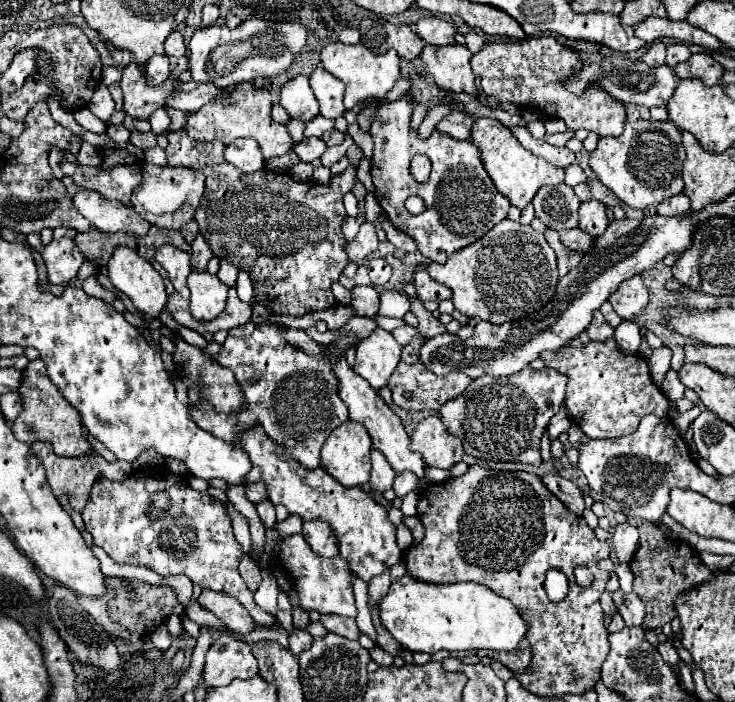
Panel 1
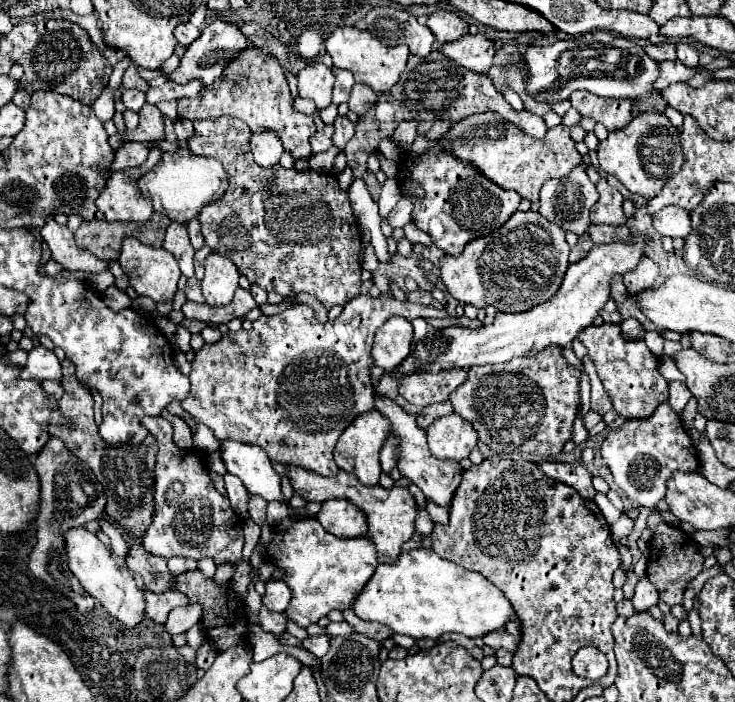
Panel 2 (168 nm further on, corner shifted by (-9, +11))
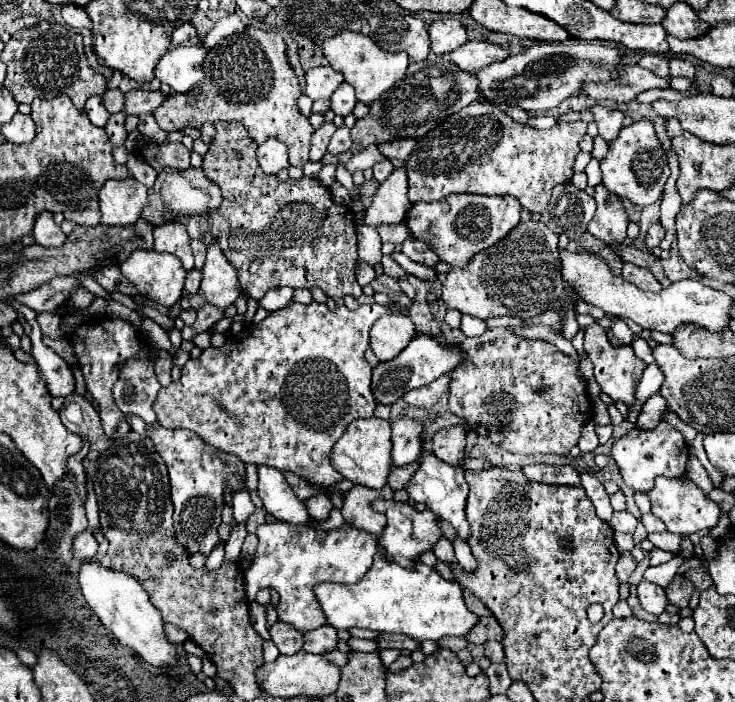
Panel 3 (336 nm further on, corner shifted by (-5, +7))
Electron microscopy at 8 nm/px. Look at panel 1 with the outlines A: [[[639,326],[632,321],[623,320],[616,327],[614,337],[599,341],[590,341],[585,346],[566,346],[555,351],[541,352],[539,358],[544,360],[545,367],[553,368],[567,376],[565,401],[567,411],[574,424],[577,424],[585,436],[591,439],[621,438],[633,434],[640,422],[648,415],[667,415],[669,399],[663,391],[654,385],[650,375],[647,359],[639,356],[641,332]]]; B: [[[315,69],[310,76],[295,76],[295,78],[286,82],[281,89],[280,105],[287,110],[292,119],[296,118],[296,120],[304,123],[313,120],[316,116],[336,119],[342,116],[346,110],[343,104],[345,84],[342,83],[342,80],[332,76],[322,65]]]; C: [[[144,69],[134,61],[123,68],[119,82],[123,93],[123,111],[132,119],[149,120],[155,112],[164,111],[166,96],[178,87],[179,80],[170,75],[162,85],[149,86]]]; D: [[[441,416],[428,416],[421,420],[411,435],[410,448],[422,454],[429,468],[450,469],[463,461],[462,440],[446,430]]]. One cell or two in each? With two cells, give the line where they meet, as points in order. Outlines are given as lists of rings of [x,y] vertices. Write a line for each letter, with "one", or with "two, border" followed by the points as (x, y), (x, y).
A: two, border (613, 338), (615, 344), (623, 352), (636, 353), (638, 355)
B: two, border (309, 76), (308, 83), (317, 102), (319, 115)
C: one
D: one

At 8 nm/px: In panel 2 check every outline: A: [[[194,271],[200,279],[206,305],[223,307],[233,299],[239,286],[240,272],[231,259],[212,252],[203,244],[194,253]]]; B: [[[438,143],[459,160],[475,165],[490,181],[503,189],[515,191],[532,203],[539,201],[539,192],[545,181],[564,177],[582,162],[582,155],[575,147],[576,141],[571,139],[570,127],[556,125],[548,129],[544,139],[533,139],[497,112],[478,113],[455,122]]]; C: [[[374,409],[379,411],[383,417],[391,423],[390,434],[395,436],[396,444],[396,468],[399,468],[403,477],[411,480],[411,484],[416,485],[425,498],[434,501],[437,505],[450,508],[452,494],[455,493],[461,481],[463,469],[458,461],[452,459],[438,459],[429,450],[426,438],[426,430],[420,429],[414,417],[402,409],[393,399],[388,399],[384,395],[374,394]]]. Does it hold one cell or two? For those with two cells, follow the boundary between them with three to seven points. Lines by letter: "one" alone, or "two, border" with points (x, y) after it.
A: two, border (211, 251), (203, 261), (201, 280)
B: one
C: one

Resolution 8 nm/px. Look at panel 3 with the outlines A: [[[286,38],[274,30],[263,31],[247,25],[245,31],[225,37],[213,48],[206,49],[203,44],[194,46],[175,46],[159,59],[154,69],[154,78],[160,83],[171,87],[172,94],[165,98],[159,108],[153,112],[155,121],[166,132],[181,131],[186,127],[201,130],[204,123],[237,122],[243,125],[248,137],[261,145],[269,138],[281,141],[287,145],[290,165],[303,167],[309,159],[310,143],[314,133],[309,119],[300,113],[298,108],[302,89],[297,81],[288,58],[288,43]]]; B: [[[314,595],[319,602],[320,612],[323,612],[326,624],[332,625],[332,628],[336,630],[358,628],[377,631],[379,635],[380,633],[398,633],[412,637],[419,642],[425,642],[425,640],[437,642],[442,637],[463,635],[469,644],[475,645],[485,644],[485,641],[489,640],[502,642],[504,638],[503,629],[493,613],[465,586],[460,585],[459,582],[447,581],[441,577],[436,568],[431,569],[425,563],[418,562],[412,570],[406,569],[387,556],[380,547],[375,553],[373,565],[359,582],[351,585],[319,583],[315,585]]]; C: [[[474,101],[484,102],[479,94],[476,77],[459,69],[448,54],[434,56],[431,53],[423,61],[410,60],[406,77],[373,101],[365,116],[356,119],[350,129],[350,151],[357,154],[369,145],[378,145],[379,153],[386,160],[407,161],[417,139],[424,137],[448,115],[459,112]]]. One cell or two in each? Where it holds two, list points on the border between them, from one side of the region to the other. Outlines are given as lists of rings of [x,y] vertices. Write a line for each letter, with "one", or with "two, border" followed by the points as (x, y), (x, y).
A: two, border (208, 49), (202, 59), (203, 80), (188, 91), (172, 92)
B: two, border (462, 586), (461, 592), (464, 603), (478, 619), (465, 635)
C: two, border (415, 140), (396, 139), (377, 144)

